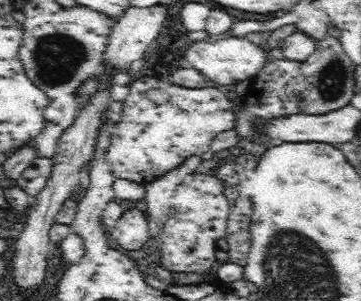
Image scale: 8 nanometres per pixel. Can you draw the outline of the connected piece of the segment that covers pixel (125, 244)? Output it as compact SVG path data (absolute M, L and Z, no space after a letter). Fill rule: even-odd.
M133 209L123 213L113 227L106 227L108 240L115 241L119 247L125 250L137 251L144 247L149 240L149 226L144 213Z

